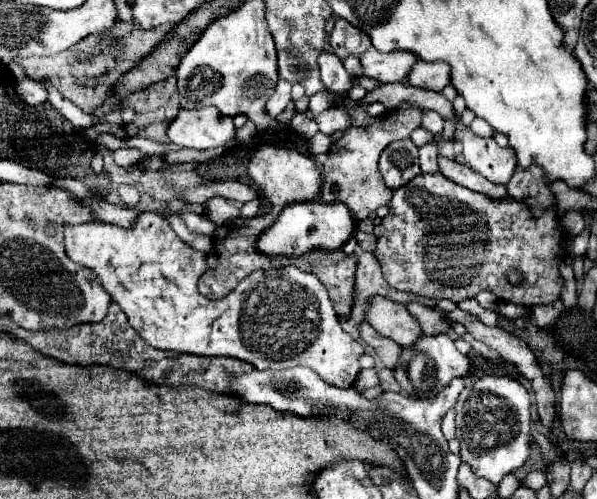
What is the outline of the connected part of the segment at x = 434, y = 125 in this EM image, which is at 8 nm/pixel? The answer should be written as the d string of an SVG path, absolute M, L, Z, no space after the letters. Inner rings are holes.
M424 111L422 127L426 131L430 131L434 137L442 137L442 133L444 133L444 119L436 111Z

